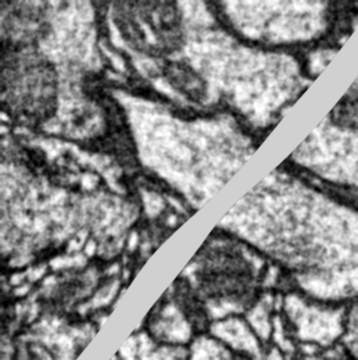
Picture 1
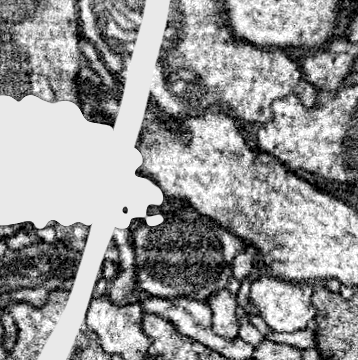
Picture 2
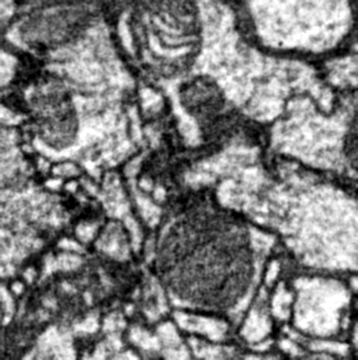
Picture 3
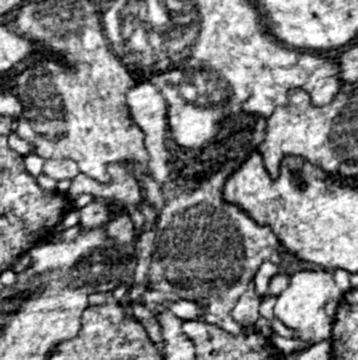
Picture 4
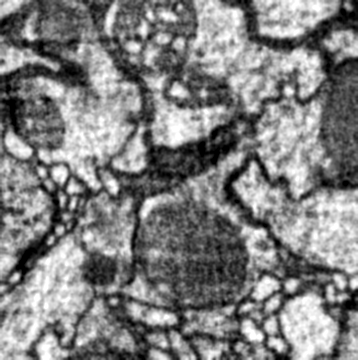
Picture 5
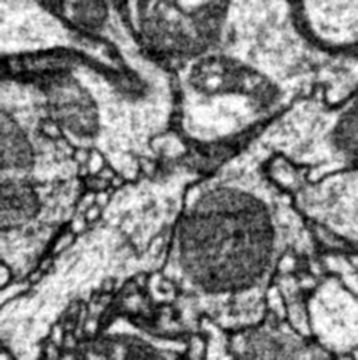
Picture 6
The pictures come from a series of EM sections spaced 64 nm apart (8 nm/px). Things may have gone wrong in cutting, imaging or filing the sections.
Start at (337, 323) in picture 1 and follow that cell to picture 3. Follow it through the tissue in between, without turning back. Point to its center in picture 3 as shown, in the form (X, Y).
(321, 301)

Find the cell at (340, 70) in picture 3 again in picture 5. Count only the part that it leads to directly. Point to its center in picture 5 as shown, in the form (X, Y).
(342, 43)

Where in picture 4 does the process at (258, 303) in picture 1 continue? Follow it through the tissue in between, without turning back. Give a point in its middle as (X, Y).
(247, 307)

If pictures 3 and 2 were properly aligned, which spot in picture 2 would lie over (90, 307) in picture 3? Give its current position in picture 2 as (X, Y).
(41, 284)

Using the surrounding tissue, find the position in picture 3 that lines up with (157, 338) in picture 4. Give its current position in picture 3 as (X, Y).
(168, 358)

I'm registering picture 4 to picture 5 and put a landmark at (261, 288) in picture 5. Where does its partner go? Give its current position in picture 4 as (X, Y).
(262, 282)

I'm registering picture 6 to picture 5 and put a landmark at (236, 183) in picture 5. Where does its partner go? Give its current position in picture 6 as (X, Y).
(259, 166)

